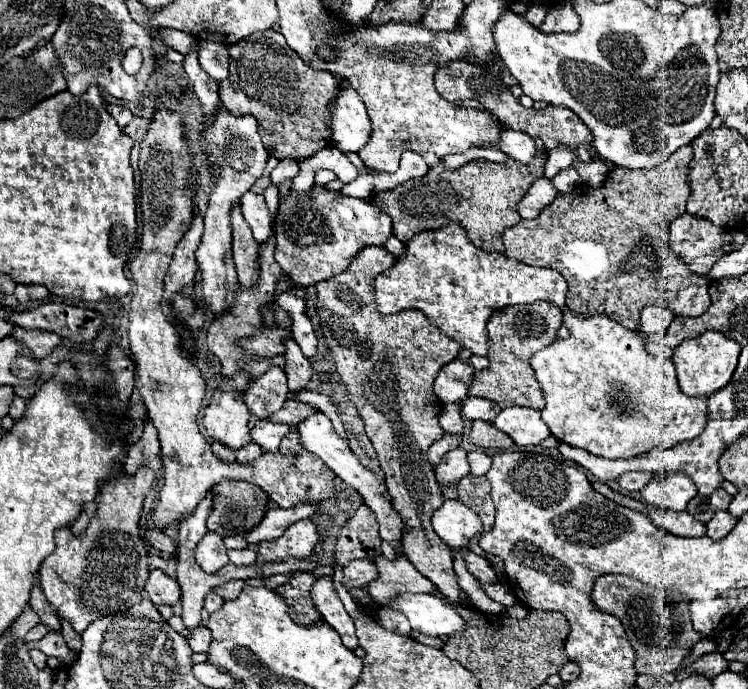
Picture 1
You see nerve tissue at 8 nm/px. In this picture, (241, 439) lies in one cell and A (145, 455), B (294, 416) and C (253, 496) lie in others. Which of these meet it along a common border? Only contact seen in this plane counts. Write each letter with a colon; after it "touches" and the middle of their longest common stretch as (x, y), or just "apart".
A: apart
B: apart
C: apart

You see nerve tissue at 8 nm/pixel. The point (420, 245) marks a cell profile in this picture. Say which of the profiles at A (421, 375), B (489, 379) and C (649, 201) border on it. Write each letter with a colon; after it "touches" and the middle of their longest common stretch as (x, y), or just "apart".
A: touches (410, 308)
B: touches (510, 305)
C: touches (543, 267)

